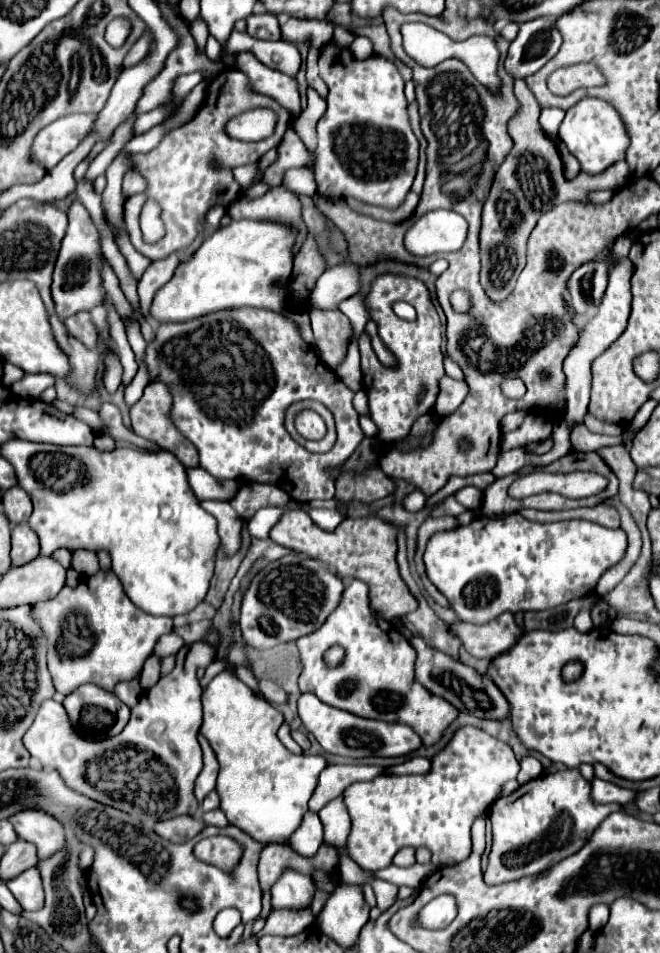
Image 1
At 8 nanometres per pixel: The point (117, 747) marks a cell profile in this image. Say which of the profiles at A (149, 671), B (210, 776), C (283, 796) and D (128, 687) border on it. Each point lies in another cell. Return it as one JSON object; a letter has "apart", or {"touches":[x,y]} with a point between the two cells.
{"A":{"touches":[153,685]},"B":{"touches":[201,769]},"C":{"touches":[202,711]},"D":{"touches":[138,700]}}

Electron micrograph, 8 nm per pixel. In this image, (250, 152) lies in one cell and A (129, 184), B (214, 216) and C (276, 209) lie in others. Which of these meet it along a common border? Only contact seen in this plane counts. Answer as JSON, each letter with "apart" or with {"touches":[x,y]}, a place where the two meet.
{"A":{"touches":[144,181]},"B":{"touches":[213,206]},"C":{"touches":[234,200]}}

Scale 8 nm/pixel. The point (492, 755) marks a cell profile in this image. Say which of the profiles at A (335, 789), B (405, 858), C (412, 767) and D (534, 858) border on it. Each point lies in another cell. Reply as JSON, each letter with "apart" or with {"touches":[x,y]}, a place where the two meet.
{"A":{"touches":[361,780]},"B":{"touches":[399,850]},"C":{"touches":[412,774]},"D":{"touches":[492,802]}}

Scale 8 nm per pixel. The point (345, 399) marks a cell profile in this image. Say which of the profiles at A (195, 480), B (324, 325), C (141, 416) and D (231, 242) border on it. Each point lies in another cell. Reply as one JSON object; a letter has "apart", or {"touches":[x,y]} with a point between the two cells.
{"A":{"touches":[215,477]},"B":{"touches":[325,364]},"C":{"touches":[172,419]},"D":{"touches":[252,307]}}

